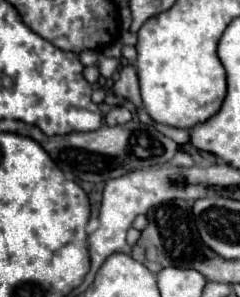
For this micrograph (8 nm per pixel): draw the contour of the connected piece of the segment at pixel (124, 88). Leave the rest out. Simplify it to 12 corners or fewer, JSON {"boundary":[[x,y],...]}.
{"boundary":[[131,64],[111,86],[115,96],[141,104],[137,74]]}

